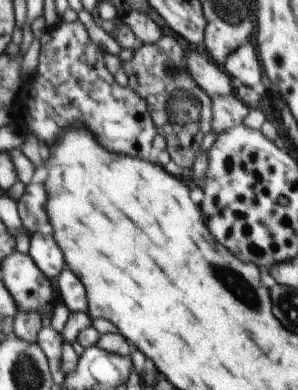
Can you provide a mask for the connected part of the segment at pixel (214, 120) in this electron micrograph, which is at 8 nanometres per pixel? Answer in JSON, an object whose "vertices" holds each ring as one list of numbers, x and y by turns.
{"vertices":[[233,93,226,96,213,96,210,100,210,124,216,135,240,125,245,114,249,111,249,108,240,99,237,99]]}

